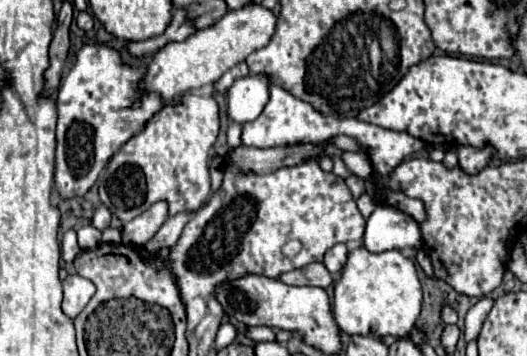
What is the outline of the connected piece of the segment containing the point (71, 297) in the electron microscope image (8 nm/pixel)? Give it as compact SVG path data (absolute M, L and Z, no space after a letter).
M68 275L64 279L64 301L62 301L62 311L74 319L90 301L94 295L94 283L86 281L80 275Z

